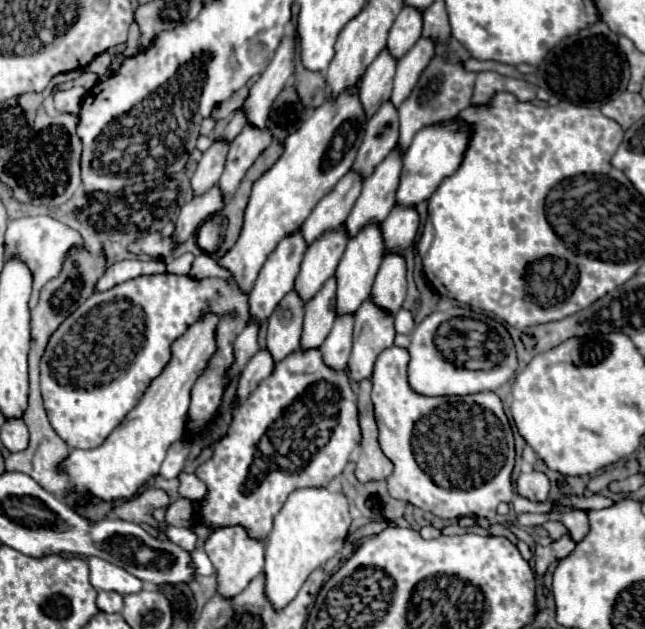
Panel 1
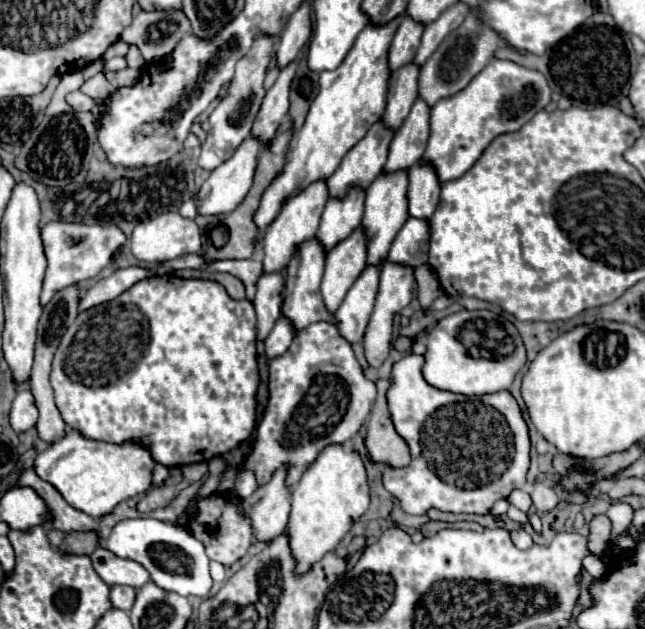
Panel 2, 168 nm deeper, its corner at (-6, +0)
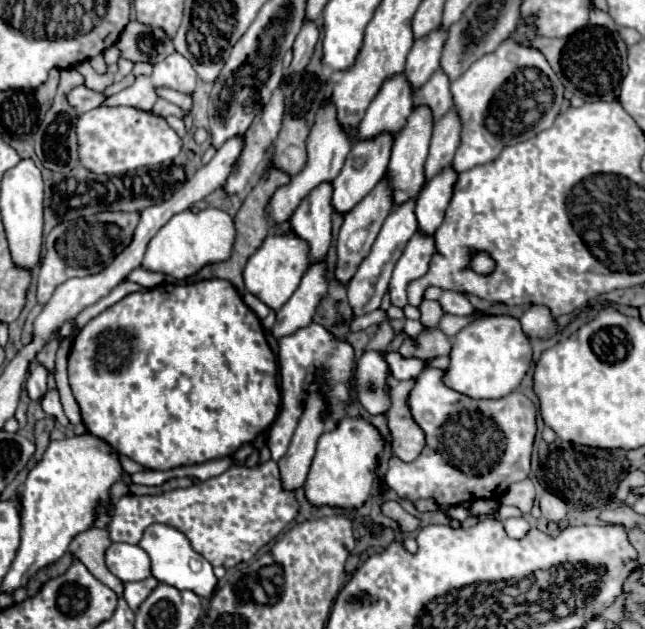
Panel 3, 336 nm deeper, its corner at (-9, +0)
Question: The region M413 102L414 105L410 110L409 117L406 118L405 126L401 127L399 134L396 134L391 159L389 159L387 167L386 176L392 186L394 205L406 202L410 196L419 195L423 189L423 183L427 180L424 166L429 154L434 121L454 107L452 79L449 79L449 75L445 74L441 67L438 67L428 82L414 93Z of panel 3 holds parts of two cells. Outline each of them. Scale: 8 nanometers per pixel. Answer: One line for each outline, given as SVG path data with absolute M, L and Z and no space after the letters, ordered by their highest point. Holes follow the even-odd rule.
M441 67L434 71L426 84L414 93L414 106L424 104L433 111L434 121L454 107L452 79Z
M418 104L413 105L405 126L401 127L399 134L396 134L386 173L393 190L394 205L406 202L410 196L417 196L422 191L423 183L427 180L424 166L429 154L433 127L433 111L427 105Z

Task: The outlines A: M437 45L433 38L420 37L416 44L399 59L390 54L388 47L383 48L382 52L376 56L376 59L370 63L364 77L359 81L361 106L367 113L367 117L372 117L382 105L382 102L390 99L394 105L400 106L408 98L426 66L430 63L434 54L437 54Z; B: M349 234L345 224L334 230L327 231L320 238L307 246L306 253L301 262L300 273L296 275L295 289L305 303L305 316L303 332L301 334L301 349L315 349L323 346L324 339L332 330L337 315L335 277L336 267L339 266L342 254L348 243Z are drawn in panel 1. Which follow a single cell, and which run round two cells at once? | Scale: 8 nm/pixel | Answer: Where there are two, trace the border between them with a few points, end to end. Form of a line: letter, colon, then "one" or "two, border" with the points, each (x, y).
A: two, border (397, 59), (393, 79), (390, 98)
B: two, border (334, 275), (318, 289), (304, 302)

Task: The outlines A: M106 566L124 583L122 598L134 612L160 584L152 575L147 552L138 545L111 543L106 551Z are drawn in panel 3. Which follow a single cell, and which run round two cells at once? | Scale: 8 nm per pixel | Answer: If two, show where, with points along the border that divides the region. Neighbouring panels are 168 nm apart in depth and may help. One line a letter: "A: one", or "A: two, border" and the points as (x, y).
A: two, border (152, 575), (138, 581), (124, 583)

